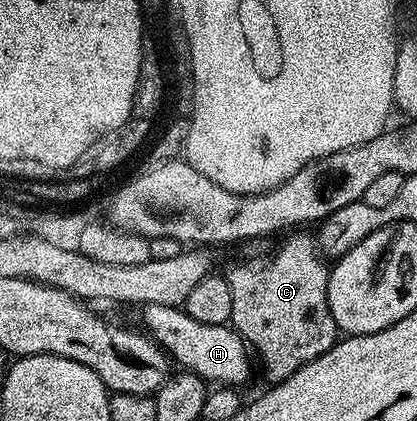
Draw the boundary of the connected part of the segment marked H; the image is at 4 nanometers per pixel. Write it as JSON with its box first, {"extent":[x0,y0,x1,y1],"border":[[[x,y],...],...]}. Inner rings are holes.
{"extent":[139,305,254,388],"border":[[[147,305],[141,307],[139,313],[149,338],[160,345],[176,366],[178,363],[178,368],[199,376],[209,385],[240,388],[241,383],[248,381],[254,367],[251,351],[232,326],[223,323],[203,325],[203,321],[195,321],[195,317],[188,315],[181,307],[167,305]]]}

